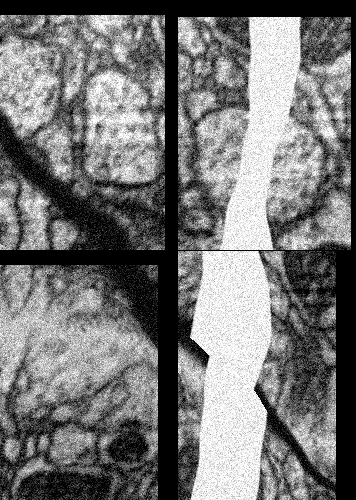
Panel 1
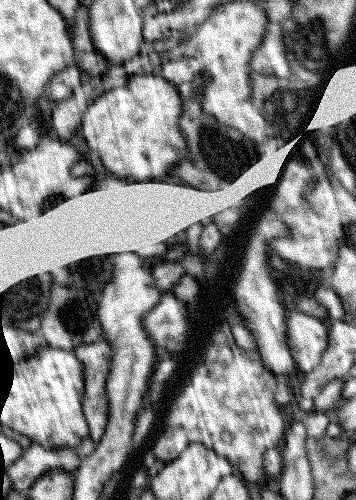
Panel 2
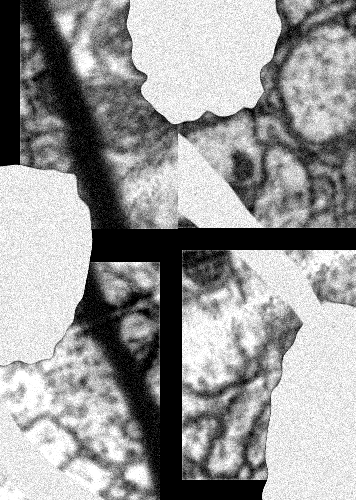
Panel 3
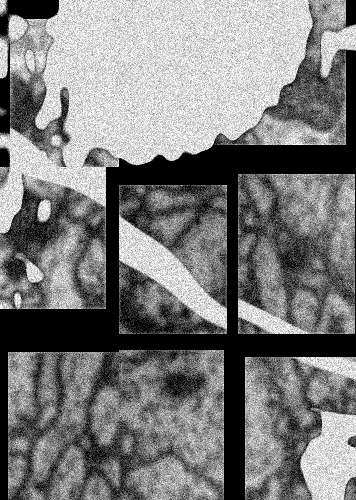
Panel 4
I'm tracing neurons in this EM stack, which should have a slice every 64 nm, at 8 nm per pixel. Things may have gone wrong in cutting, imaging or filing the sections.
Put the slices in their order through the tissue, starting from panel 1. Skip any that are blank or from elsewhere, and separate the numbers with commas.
1, 4, 2, 3

